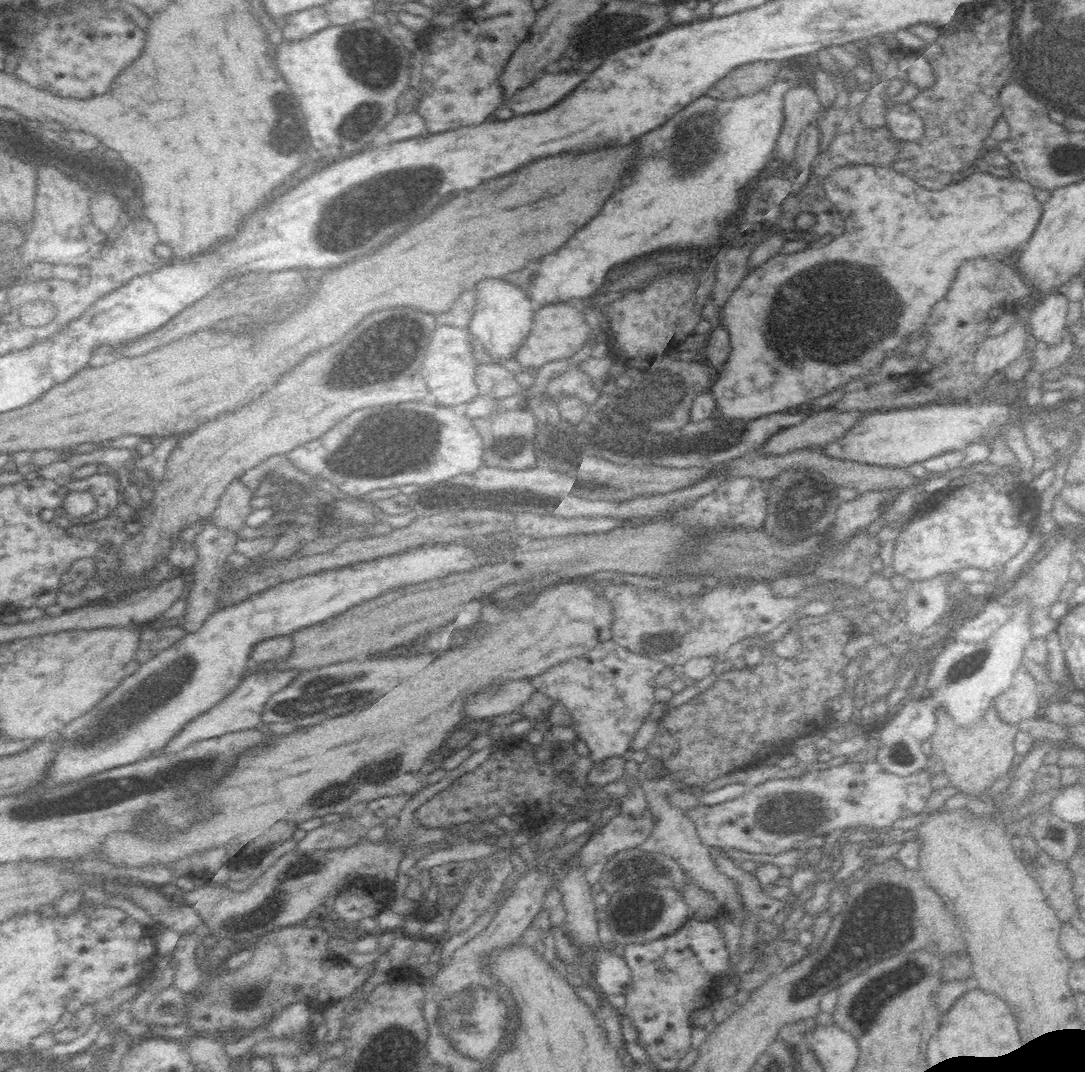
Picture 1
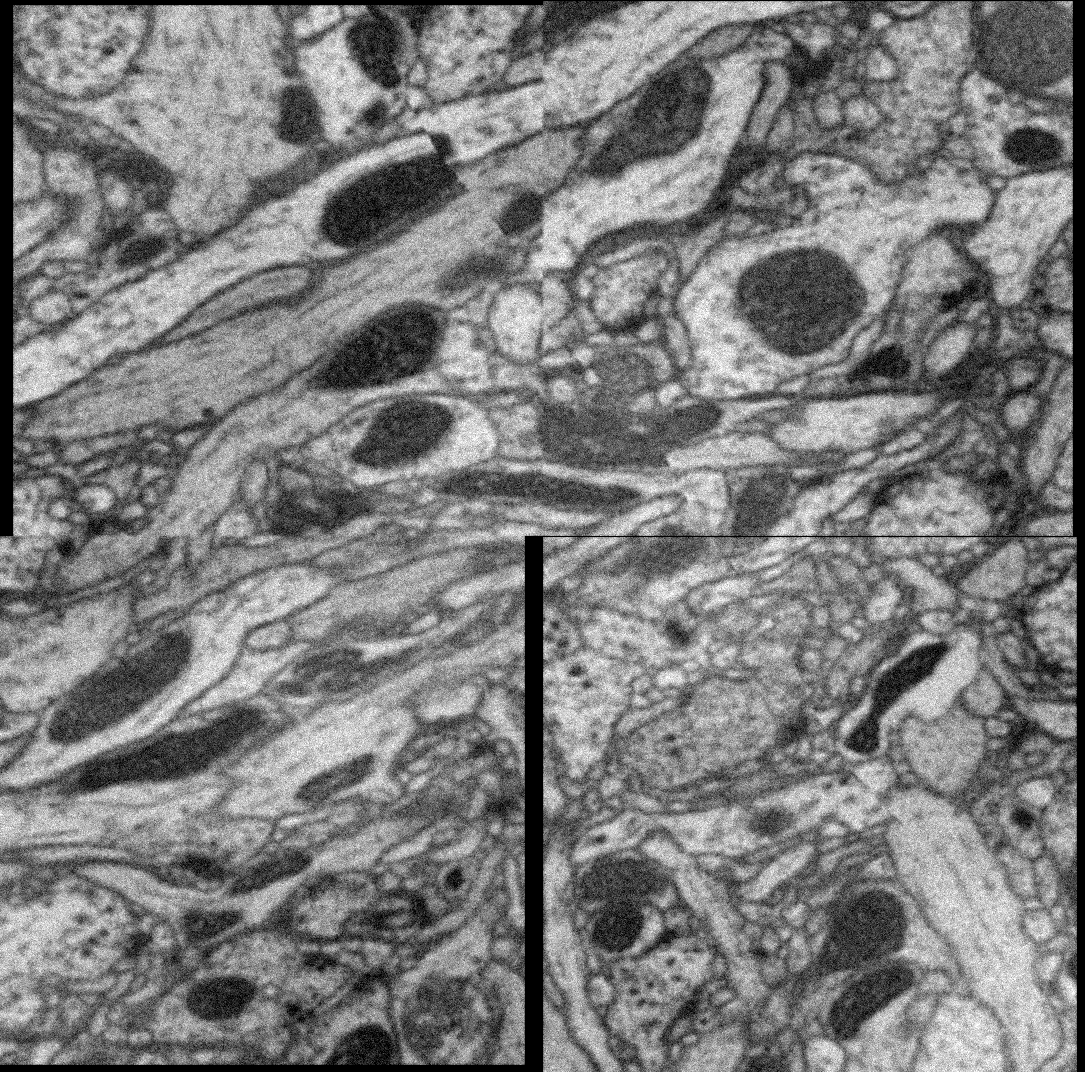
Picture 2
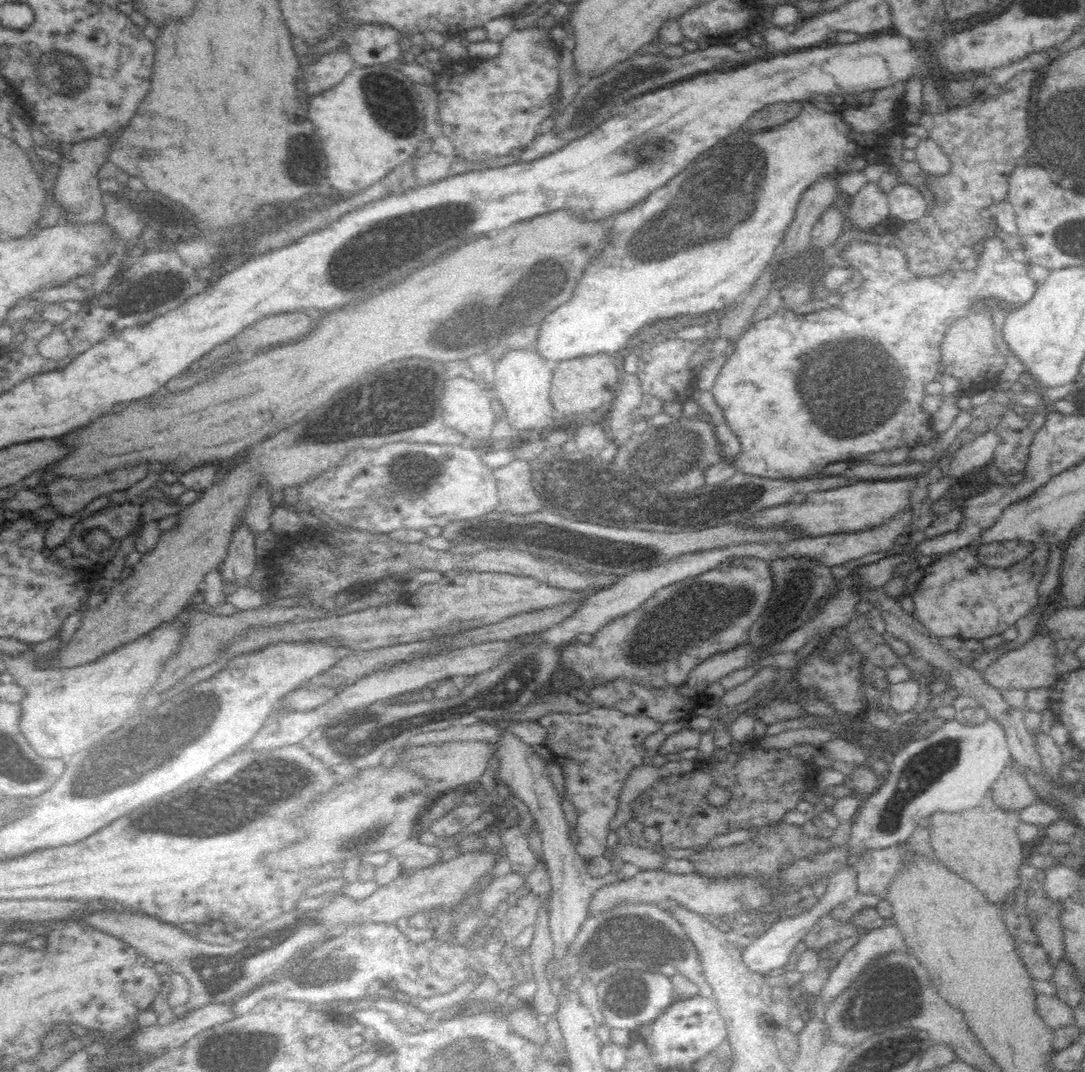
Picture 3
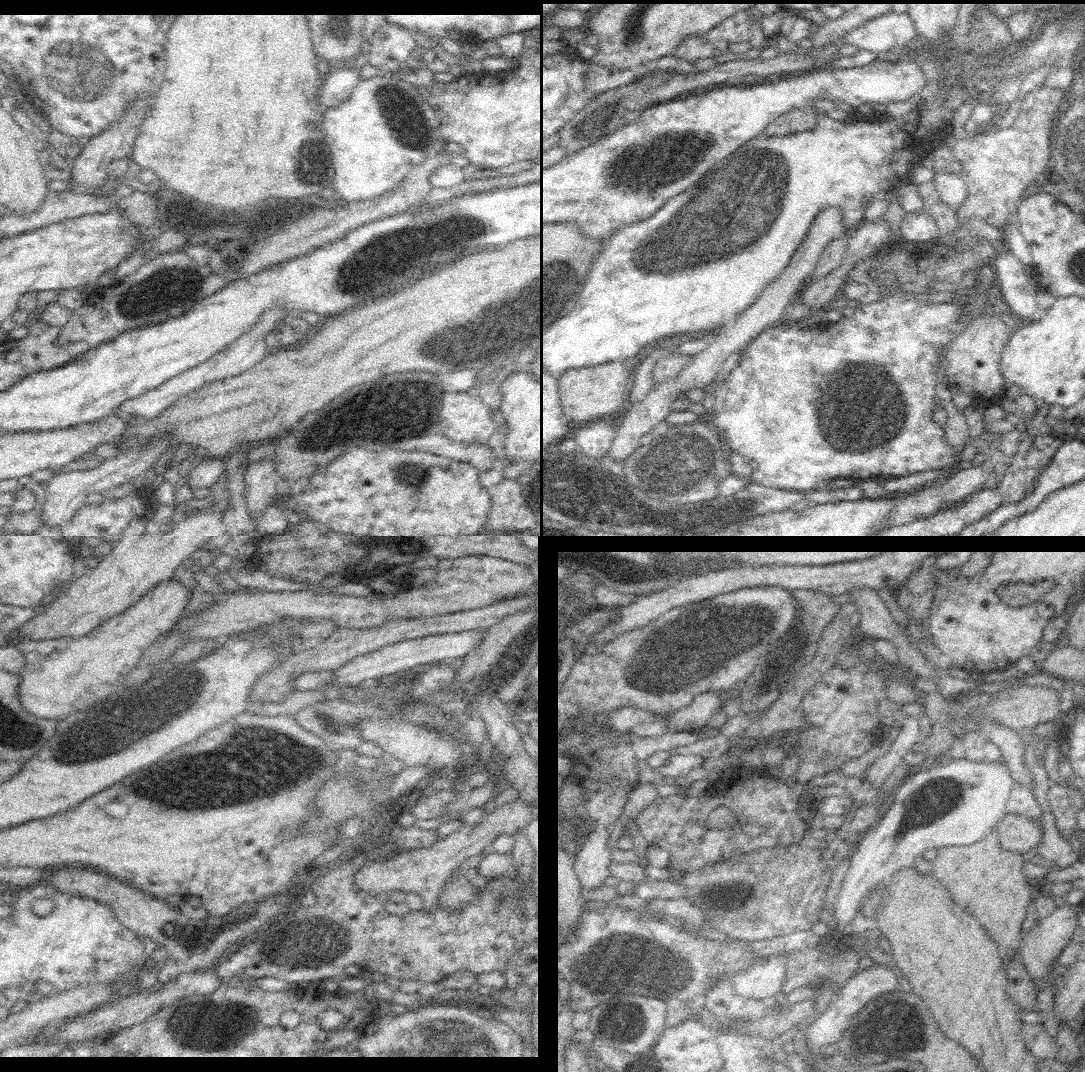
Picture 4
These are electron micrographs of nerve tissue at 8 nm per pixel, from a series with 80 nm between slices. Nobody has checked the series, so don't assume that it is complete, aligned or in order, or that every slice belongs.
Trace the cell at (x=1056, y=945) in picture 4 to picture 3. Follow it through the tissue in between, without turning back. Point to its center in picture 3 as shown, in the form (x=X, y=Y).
(x=1062, y=882)

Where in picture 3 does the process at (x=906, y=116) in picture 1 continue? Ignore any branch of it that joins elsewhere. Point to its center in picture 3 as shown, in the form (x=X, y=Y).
(x=906, y=204)

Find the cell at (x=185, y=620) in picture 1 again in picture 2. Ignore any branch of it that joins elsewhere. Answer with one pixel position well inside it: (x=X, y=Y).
(x=232, y=532)

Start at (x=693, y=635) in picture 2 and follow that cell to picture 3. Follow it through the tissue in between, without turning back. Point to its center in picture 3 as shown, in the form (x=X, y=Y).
(x=667, y=705)

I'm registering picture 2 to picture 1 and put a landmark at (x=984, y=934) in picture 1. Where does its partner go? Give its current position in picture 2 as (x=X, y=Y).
(x=966, y=937)

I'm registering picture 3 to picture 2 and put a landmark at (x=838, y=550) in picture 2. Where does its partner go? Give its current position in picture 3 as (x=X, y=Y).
(x=871, y=632)

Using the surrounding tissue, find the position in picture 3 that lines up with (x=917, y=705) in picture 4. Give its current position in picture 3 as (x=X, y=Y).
(x=908, y=675)

